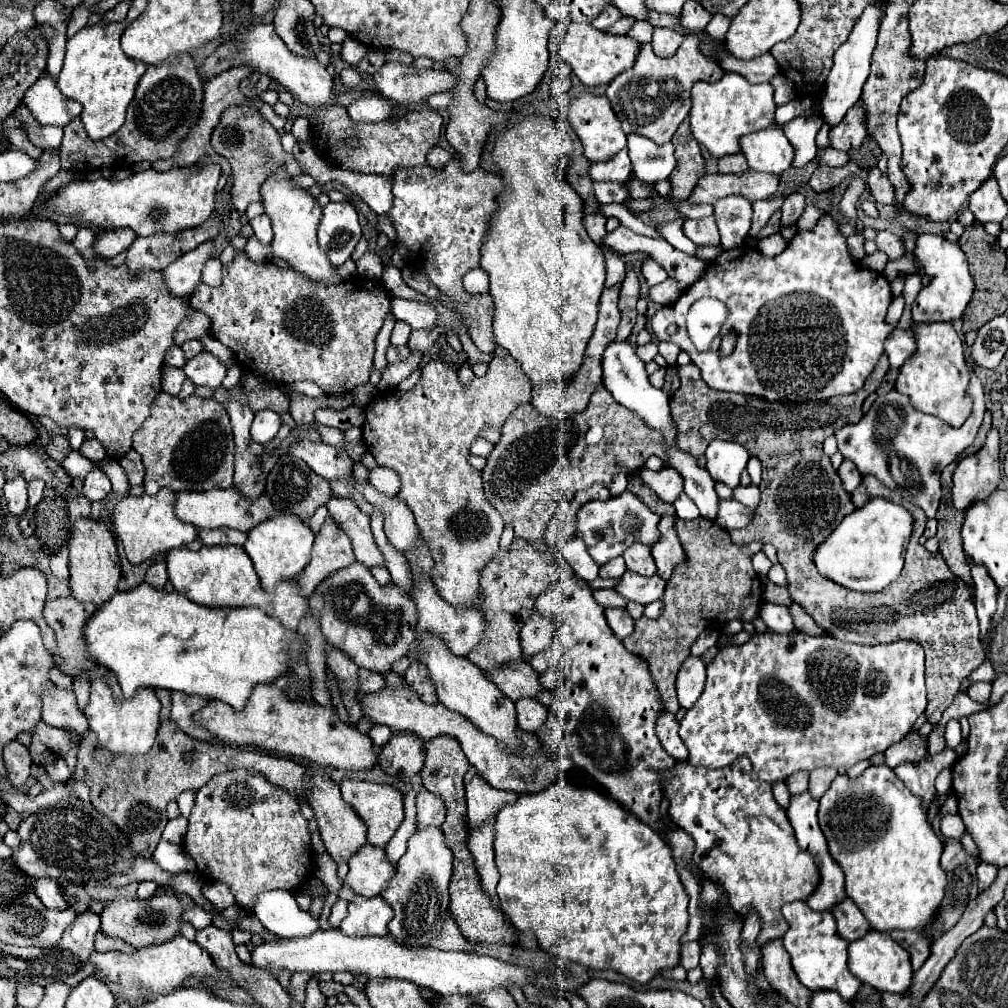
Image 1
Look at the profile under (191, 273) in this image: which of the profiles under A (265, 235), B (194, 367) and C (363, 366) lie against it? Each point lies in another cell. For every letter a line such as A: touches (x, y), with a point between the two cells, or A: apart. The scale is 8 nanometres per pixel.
A: apart
B: apart
C: touches (195, 288)

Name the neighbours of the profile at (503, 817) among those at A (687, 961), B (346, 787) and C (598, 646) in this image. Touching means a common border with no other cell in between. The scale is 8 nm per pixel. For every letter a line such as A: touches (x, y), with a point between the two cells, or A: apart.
A: touches (678, 954)
B: apart
C: touches (629, 811)

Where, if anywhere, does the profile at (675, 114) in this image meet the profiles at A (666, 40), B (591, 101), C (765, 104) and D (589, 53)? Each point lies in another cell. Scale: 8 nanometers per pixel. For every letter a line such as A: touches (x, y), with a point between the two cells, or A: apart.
A: touches (665, 57)
B: touches (615, 114)
C: touches (699, 82)
D: touches (626, 69)

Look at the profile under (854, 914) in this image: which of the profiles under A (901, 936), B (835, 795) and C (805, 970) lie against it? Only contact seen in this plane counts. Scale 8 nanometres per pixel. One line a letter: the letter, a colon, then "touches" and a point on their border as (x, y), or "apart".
A: apart
B: touches (861, 911)
C: touches (836, 928)

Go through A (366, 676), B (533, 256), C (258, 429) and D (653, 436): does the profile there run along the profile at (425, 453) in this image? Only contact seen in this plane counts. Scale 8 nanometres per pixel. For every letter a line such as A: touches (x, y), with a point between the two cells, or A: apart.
A: apart
B: touches (520, 369)
C: apart
D: touches (489, 500)

